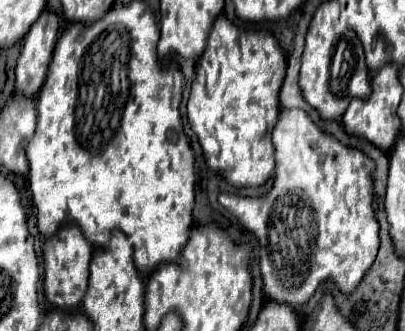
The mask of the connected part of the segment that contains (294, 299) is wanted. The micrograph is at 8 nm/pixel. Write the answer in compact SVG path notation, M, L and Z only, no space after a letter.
M302 109L282 111L272 139L276 147L276 173L272 189L262 197L240 197L232 193L218 195L218 201L258 239L258 267L262 273L266 297L298 307L314 295L326 277L332 277L344 293L350 293L358 287L360 279L374 263L380 245L380 227L372 207L376 169L374 161L360 149L346 147L336 137L324 133Z

